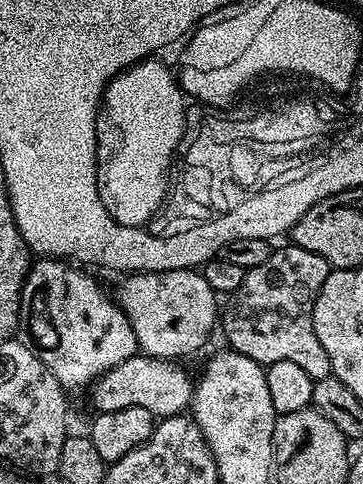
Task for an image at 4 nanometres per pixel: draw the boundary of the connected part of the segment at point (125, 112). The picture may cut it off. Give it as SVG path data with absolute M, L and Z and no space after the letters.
M140 61L125 69L109 83L96 114L96 182L102 207L119 225L138 229L149 224L156 212L161 212L168 193L172 157L182 139L182 99L184 93L172 82L166 65L161 61Z

